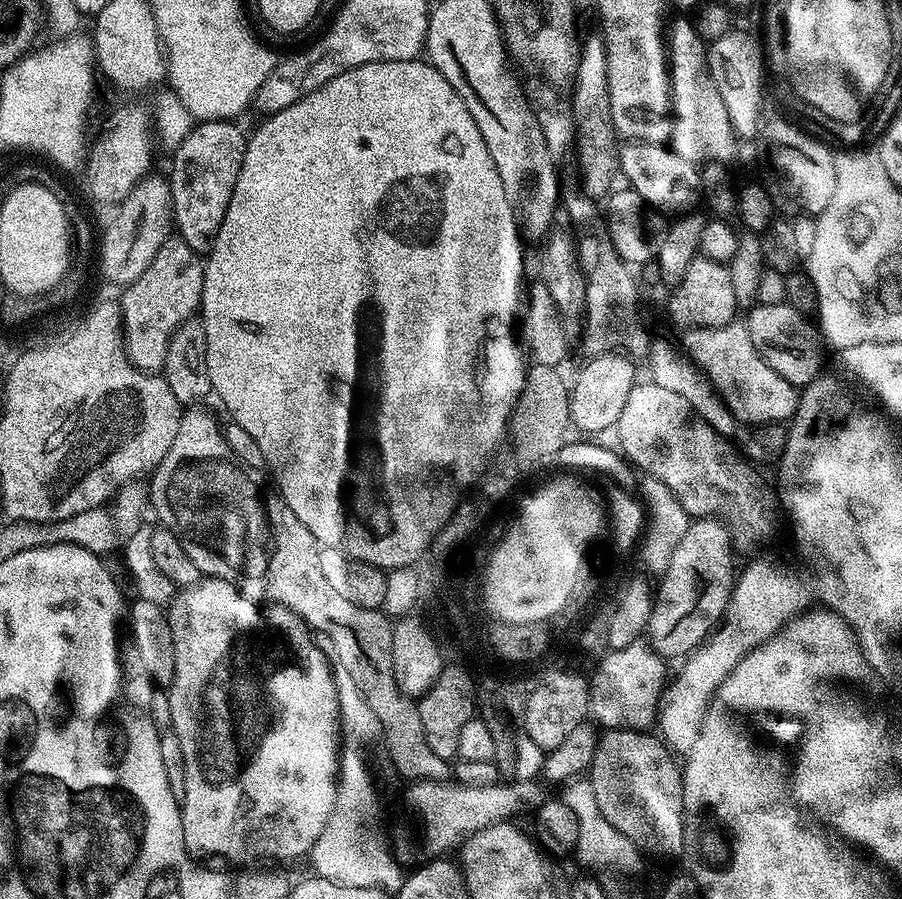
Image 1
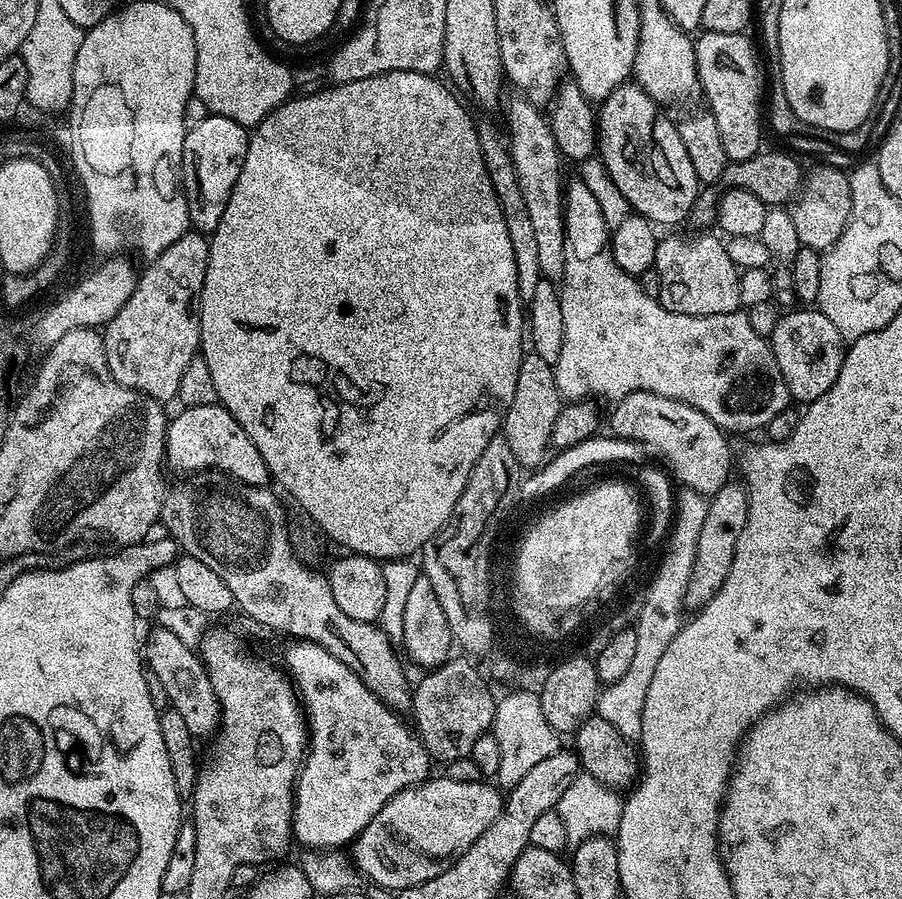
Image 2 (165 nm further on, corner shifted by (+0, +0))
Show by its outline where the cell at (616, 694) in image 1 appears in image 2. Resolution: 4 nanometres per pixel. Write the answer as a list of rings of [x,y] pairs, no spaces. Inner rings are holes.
[[[656,575],[655,583],[652,583],[648,592],[647,604],[644,606],[644,616],[634,626],[636,629],[636,645],[634,659],[630,661],[626,674],[618,678],[618,682],[607,685],[596,699],[595,715],[601,716],[618,734],[622,734],[629,742],[639,741],[642,734],[642,706],[646,706],[646,694],[650,690],[650,681],[654,679],[654,669],[658,666],[662,654],[666,654],[666,646],[674,642],[682,627],[682,613],[677,610],[678,600],[684,600],[684,596],[672,598],[674,584],[666,584],[662,576]]]

